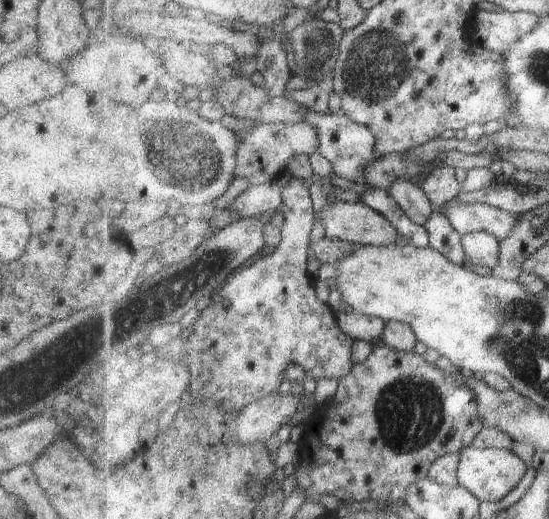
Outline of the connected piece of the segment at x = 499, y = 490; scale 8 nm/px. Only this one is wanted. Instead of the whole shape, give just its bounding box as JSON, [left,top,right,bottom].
[458,446,528,502]

